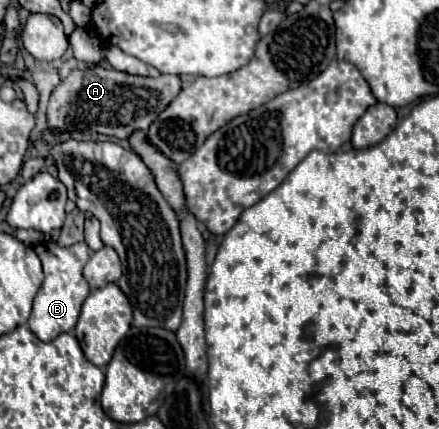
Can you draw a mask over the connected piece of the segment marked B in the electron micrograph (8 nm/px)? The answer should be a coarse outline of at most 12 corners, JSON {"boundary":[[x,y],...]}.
{"boundary":[[86,243],[34,249],[44,281],[28,327],[40,341],[74,329],[90,293]]}

